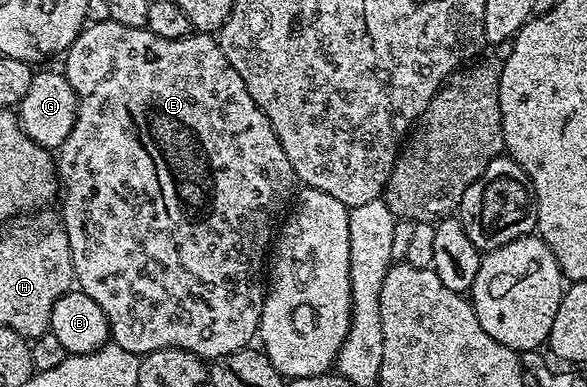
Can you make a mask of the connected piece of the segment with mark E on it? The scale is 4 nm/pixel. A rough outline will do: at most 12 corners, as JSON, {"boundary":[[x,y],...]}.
{"boundary":[[210,34],[64,59],[77,287],[110,340],[258,336],[292,162]]}

